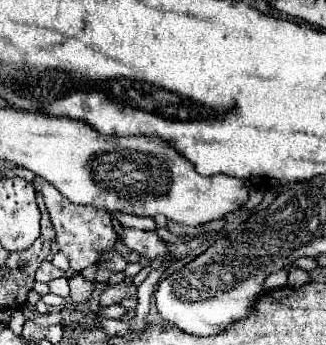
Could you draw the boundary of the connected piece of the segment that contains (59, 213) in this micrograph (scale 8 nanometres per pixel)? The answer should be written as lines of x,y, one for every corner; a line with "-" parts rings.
42,177
34,179
34,187
36,187
36,191
40,191
44,195
44,203
46,203
46,209
50,213
50,221
56,229
58,247
64,255
70,257
70,269
72,271
80,273
86,267
96,265
100,261
100,255
114,247
116,233
112,229
112,215
108,211
100,211
100,209
88,207
88,205
68,203
64,199
64,195
60,195
60,191
56,191
56,187
52,187

